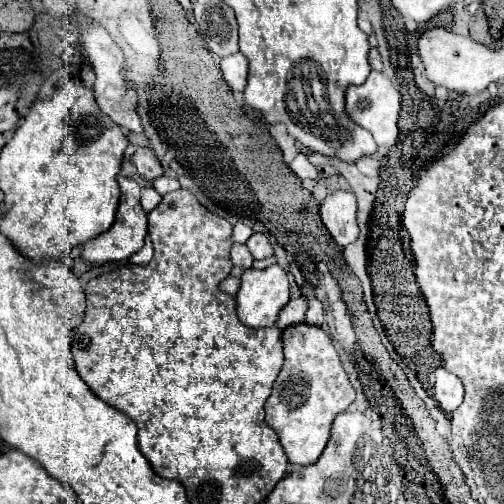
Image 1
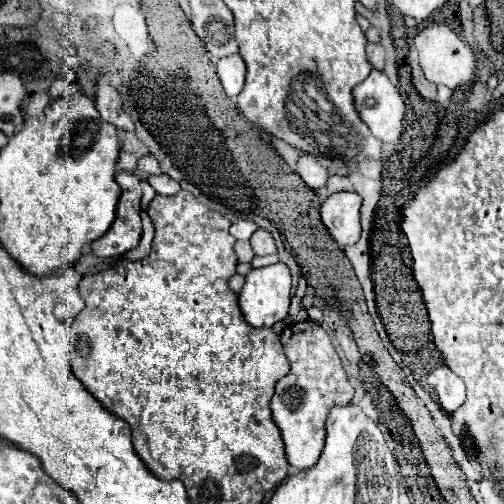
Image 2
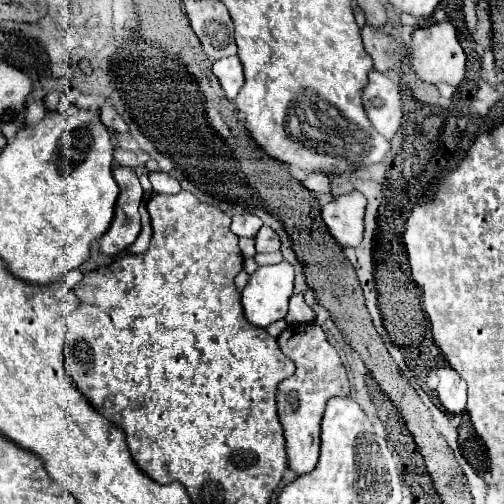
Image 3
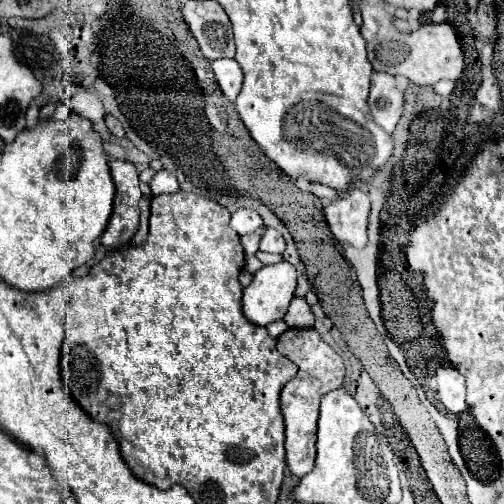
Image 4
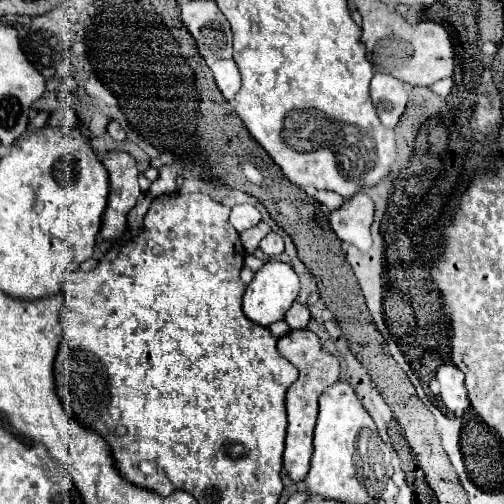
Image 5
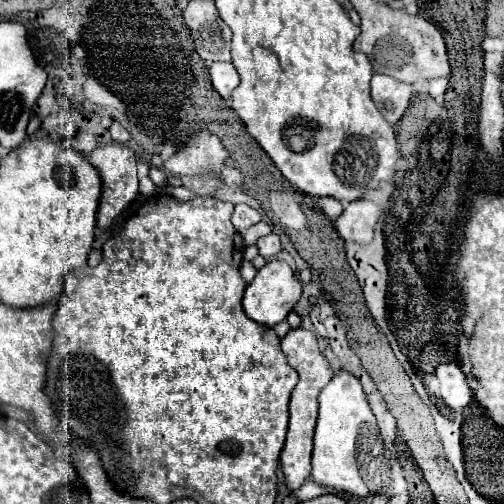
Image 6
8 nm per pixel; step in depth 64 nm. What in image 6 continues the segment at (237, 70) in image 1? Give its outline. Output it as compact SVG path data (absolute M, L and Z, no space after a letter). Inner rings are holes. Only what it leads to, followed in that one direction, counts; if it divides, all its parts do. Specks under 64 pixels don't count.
M216 62L210 66L210 80L214 90L222 96L222 98L230 98L232 90L238 86L240 78L236 68L232 66L232 62Z

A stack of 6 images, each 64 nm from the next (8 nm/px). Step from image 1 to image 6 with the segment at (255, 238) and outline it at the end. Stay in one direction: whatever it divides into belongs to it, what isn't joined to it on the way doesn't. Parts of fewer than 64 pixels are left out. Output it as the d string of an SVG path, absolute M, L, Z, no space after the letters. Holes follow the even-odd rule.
M268 234L268 236L262 236L260 240L256 240L256 248L258 248L258 254L264 258L272 258L274 254L278 254L282 250L280 238L276 234Z

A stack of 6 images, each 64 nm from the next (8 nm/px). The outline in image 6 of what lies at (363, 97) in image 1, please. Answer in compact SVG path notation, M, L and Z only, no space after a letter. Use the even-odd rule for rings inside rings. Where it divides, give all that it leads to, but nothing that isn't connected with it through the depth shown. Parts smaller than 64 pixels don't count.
M386 74L372 76L372 100L390 124L396 124L402 118L404 110L410 104L412 94L414 88L410 84L394 80L392 76Z

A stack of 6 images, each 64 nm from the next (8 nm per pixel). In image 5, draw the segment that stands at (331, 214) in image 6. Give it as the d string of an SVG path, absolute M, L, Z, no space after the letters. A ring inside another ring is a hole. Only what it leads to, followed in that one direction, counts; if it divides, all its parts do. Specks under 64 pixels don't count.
M318 190L314 198L316 198L322 206L326 206L330 212L336 210L336 208L340 208L340 204L344 202L338 194L334 194L334 192L326 192L326 190Z

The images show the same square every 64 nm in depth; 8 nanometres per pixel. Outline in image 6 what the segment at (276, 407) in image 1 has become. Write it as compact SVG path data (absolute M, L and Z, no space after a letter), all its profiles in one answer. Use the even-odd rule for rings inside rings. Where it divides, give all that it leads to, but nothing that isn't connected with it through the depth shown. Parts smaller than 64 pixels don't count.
M294 328L286 334L286 338L282 340L282 352L288 364L300 374L300 380L290 398L290 428L288 428L286 444L282 448L284 456L280 454L284 484L294 492L304 484L304 480L312 472L310 456L312 456L312 438L314 438L314 426L316 426L316 416L318 416L318 394L332 380L334 370L330 368L328 360L318 350L318 340L314 332L308 332L304 328Z

